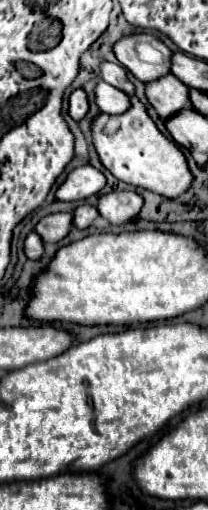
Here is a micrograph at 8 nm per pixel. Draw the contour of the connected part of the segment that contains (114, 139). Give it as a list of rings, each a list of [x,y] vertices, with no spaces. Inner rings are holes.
[[[130,95],[130,109],[120,115],[100,113],[90,123],[92,143],[102,161],[102,165],[118,179],[128,185],[158,193],[162,197],[180,197],[192,183],[190,169],[184,155],[174,141],[164,137],[154,121],[148,117],[144,105],[136,95]]]

